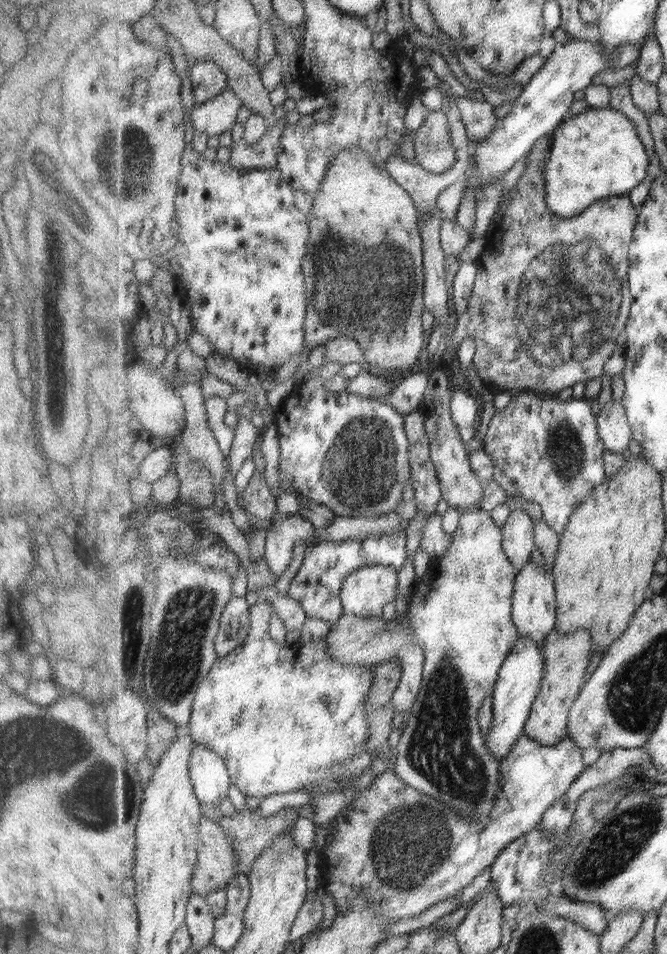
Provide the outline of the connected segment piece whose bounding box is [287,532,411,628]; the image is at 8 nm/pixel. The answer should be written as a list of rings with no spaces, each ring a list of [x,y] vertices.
[[[397,532],[394,535],[370,537],[367,540],[343,540],[343,542],[321,542],[313,544],[313,539],[307,541],[305,557],[296,576],[291,580],[287,594],[301,603],[307,617],[320,618],[333,628],[345,614],[341,598],[343,581],[349,574],[369,566],[391,566],[403,568],[409,560],[407,551],[408,532]]]

